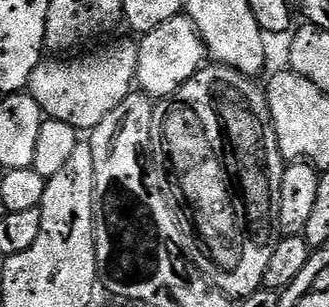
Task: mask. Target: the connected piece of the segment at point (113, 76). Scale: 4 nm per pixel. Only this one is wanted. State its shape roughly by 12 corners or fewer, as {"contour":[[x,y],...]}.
{"contour":[[140,48],[48,58],[27,90],[88,133],[136,83]]}

